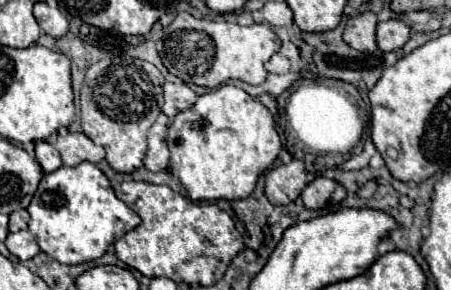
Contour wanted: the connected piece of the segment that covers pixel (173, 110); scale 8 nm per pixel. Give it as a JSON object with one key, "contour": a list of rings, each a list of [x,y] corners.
{"contour":[[[164,83],[164,105],[162,111],[174,119],[176,113],[192,107],[196,101],[196,93],[184,83]]]}

